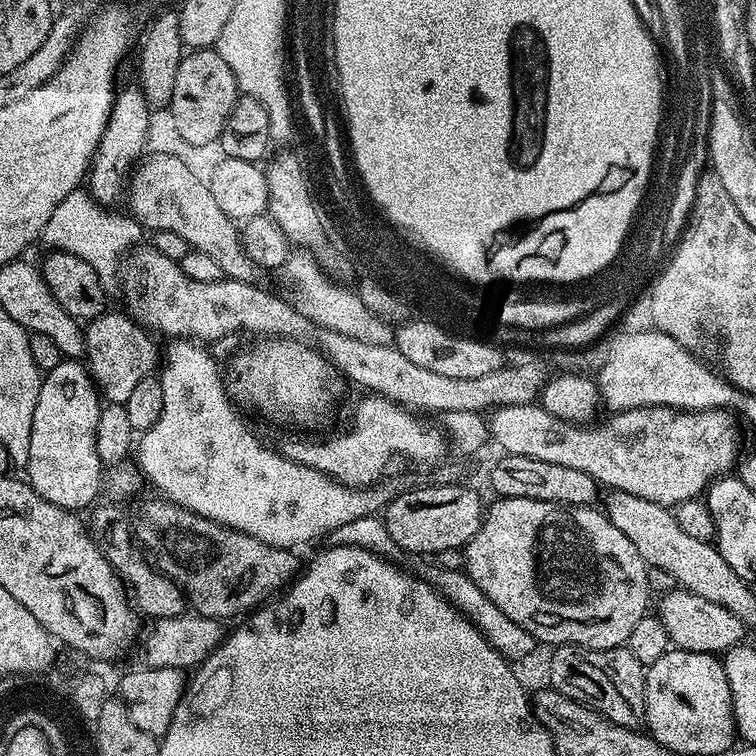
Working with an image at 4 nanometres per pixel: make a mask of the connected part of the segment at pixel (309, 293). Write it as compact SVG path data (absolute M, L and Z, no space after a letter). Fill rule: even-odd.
M292 258L282 268L282 274L288 279L293 287L290 303L317 328L334 330L346 338L356 338L358 342L368 342L370 344L383 344L386 338L391 337L394 332L393 325L387 322L378 314L370 314L362 302L359 291L345 286L343 290L338 290L338 283L330 286L330 283L324 284L318 274L319 264L311 258L297 260Z

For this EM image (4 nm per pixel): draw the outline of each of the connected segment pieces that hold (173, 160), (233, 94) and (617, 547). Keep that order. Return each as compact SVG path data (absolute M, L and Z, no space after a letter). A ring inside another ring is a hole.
M168 152L150 156L137 163L126 184L127 211L132 219L152 232L170 230L170 234L186 238L189 249L214 258L227 279L251 281L254 263L245 252L242 236L236 233L237 221L231 220L226 210L218 206L211 187L196 177L195 170L182 157Z
M215 47L198 48L180 57L178 74L174 74L174 94L170 101L172 108L172 124L176 132L188 144L196 148L204 148L207 144L215 145L219 141L222 130L226 126L226 118L230 118L230 110L234 110L238 99L238 89L234 74L225 60L216 53Z
M503 498L493 499L493 504L489 503L486 508L484 521L480 524L478 534L474 534L472 541L464 545L463 571L467 572L473 582L506 614L506 618L514 618L522 630L526 630L541 645L552 644L551 646L579 646L581 648L593 648L594 650L606 650L607 648L619 648L627 645L630 638L630 630L638 626L638 622L649 611L648 608L648 577L649 567L645 564L642 554L634 550L634 545L630 543L630 538L610 522L610 518L599 507L586 504L559 504L558 502L542 502L534 498Z

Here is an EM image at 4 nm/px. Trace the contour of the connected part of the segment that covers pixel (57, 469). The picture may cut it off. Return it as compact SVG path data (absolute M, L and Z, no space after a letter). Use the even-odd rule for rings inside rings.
M64 358L61 359L58 366L54 366L54 370L43 373L38 390L38 406L34 406L34 426L30 430L30 458L26 465L26 471L28 471L26 480L27 483L31 484L34 491L42 498L46 498L46 502L54 502L54 506L69 510L81 510L80 508L84 507L87 509L97 503L96 495L100 492L100 471L102 471L102 465L98 458L98 446L94 446L94 430L98 430L98 414L102 407L102 397L89 373L89 369L80 363L81 361L76 358Z

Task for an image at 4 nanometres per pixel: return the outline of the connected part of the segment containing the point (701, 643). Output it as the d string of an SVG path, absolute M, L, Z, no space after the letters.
M679 586L673 587L671 590L665 592L668 593L660 600L658 615L662 626L666 626L666 634L668 635L669 641L675 647L684 648L687 652L723 654L737 647L743 641L740 639L746 634L746 627L734 614L730 614L730 610L726 610L726 606L718 606L718 602L709 602L707 598L698 598L698 594L687 592L687 590Z

